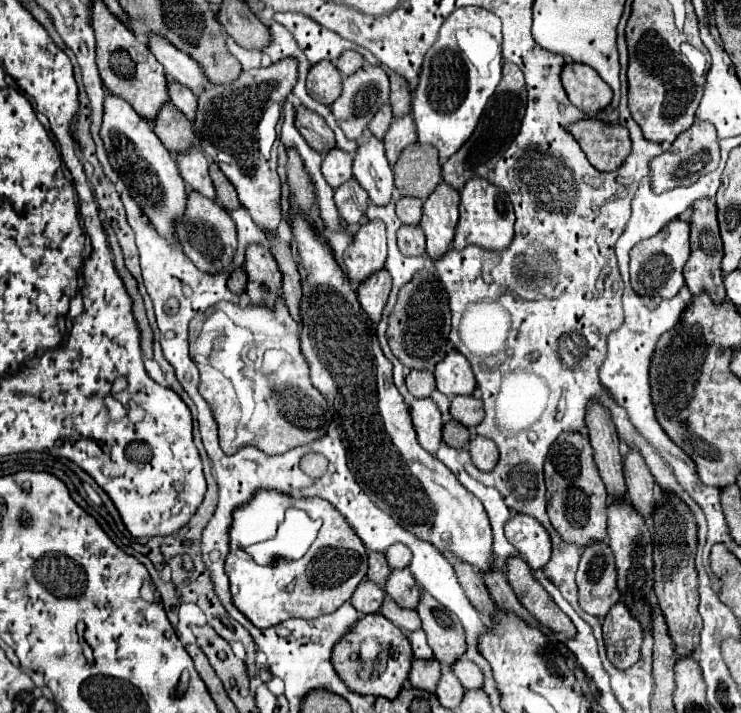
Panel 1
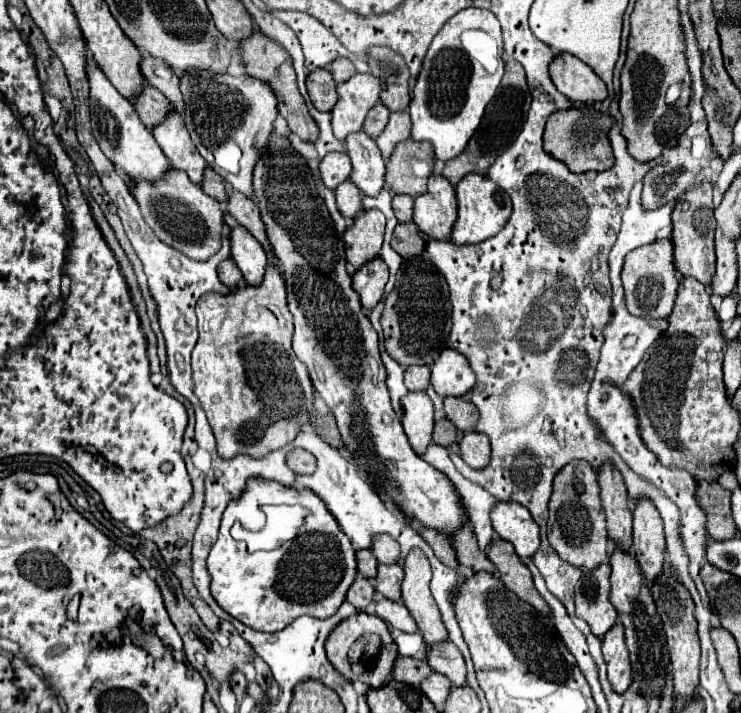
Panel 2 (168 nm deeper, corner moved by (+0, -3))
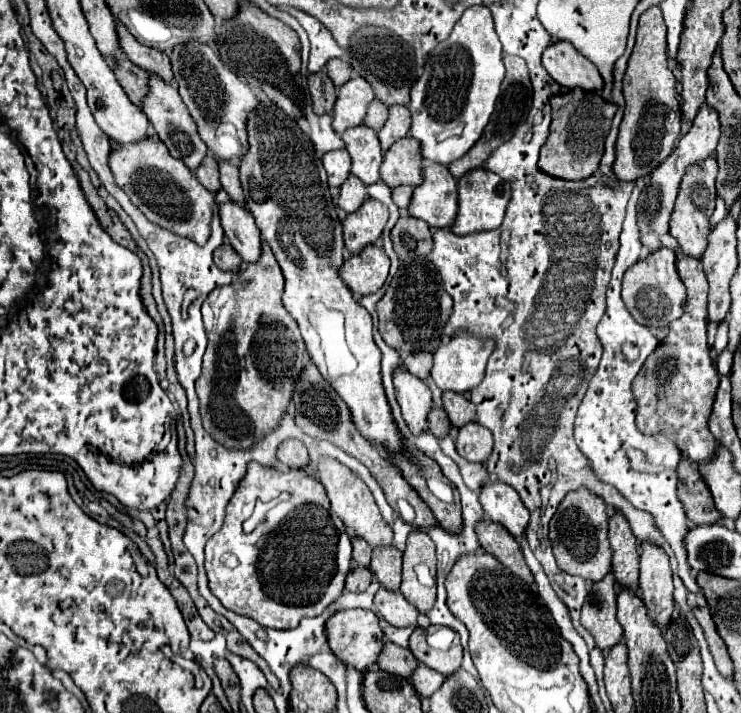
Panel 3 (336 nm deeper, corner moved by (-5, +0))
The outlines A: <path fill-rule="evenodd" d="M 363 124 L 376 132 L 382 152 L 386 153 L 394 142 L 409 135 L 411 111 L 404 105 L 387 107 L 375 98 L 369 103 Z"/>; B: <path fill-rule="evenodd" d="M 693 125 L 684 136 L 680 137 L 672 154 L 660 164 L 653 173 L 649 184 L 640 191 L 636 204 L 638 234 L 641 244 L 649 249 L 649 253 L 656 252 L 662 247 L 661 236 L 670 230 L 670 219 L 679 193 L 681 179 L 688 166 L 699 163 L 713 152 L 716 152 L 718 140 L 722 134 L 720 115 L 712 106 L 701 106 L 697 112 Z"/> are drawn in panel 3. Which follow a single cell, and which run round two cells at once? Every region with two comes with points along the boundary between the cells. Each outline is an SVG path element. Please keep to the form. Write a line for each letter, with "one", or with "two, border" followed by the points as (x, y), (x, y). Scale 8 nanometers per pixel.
A: two, border (388, 107), (387, 116), (378, 132)
B: one

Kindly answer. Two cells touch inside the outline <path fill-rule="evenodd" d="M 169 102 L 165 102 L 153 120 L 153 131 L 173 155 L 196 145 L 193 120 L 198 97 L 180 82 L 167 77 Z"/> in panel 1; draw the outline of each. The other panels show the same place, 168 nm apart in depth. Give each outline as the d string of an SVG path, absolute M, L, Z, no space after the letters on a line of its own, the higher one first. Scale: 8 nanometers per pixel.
M167 77L167 87L169 102L185 114L185 118L190 121L195 120L198 97L187 86L180 85L180 82L173 81L169 77Z
M165 102L152 122L156 137L173 155L196 145L193 121L176 109L171 102Z

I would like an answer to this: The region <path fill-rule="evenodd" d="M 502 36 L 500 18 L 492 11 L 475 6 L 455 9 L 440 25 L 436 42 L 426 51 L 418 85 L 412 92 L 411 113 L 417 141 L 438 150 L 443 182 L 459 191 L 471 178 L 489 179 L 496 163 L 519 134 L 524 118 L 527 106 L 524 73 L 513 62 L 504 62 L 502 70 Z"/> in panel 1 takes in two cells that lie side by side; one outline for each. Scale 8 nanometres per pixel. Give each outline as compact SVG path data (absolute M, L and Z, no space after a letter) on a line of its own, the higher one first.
M475 6L460 7L440 25L436 42L426 51L418 85L412 92L411 113L418 143L434 146L439 152L440 165L444 165L472 136L488 99L495 94L502 75L502 36L500 18L492 11Z
M504 62L501 79L495 94L488 99L487 106L483 111L474 133L463 146L448 158L444 165L441 165L443 182L448 183L456 190L462 191L466 181L471 178L482 177L489 179L493 173L500 157L505 154L508 147L519 134L521 122L524 118L527 106L527 86L524 73L519 70L513 62Z

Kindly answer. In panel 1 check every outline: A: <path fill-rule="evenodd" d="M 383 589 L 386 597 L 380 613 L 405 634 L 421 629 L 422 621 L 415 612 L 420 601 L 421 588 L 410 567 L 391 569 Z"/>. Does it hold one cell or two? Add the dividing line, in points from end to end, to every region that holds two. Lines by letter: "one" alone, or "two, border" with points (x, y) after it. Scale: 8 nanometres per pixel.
A: two, border (386, 596), (391, 597), (402, 607), (414, 609)

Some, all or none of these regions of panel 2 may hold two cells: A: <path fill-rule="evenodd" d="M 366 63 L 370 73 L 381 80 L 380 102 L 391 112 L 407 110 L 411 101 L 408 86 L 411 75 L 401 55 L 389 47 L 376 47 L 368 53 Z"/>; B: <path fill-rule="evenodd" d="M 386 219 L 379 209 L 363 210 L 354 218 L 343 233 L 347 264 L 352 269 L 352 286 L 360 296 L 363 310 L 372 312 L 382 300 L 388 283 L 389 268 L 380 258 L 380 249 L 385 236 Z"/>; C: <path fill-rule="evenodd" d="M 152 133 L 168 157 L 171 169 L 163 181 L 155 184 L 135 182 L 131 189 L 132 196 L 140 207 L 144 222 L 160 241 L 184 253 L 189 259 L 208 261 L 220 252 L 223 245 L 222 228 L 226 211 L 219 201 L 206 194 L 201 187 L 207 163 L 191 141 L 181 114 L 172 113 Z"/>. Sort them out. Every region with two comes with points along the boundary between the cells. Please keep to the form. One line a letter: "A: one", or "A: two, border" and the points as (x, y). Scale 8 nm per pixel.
A: one
B: two, border (379, 256), (372, 258), (359, 269), (352, 271)
C: two, border (171, 168), (179, 169), (200, 185)

